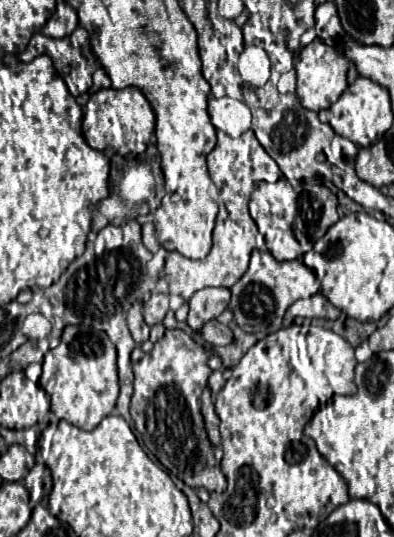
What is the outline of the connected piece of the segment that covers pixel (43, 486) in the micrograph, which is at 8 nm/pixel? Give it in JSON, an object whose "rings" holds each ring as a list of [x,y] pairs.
{"rings":[[[36,463],[25,477],[24,484],[28,488],[30,500],[34,504],[40,502],[52,490],[52,478],[48,468],[44,464]]]}

